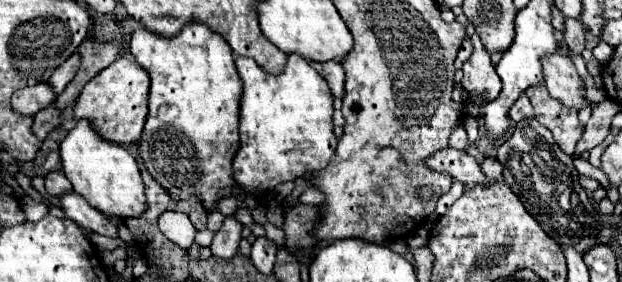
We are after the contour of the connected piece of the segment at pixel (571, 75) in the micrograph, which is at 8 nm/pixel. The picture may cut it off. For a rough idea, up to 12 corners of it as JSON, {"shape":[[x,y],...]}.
{"shape":[[545,56],[551,98],[577,112],[591,102],[569,56]]}

